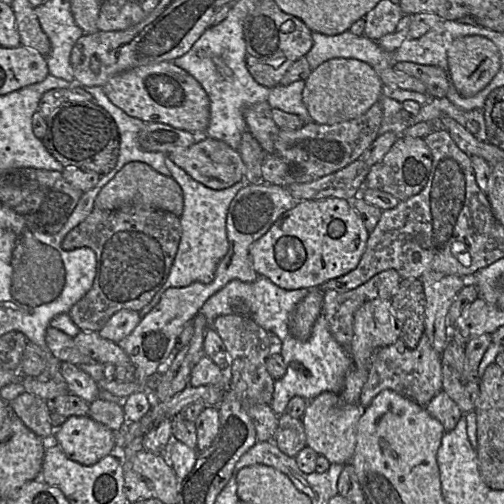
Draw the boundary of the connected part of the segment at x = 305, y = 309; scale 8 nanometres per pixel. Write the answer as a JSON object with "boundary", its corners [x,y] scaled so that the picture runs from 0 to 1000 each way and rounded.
{"boundary":[[[633,573],[615,575],[617,579],[585,607],[571,633],[573,659],[597,677],[613,673],[621,647],[639,621],[643,579]]]}

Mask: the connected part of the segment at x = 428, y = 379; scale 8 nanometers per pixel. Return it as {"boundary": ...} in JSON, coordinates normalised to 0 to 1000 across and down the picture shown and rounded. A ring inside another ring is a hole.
{"boundary":[[[839,661],[829,685],[813,692],[800,677],[750,692],[736,710],[730,752],[720,766],[714,802],[726,810],[758,774],[778,774],[845,810],[853,794],[879,774],[875,702]]]}

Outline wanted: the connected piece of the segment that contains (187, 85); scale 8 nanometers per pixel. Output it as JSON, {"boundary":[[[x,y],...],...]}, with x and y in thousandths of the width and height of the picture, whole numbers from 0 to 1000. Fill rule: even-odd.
{"boundary":[[[343,123],[272,133],[218,155],[202,173],[214,196],[286,244],[321,244],[401,270],[417,238],[417,202],[401,171]]]}

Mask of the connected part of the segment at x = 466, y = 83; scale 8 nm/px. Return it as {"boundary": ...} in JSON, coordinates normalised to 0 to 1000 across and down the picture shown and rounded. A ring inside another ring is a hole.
{"boundary":[[[958,71],[911,73],[891,91],[887,105],[895,165],[923,192],[946,187],[992,137],[986,91]]]}

